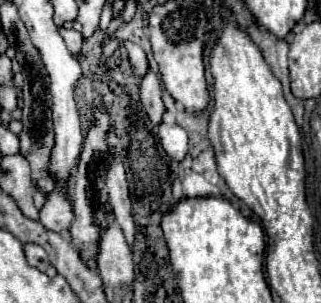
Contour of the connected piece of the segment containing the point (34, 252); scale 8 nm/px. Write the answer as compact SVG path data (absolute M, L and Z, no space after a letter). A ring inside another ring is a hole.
M25 243L23 251L25 251L25 257L27 257L27 263L31 263L31 267L35 267L35 269L39 269L39 271L45 273L47 267L51 265L45 249L39 247L37 243Z

